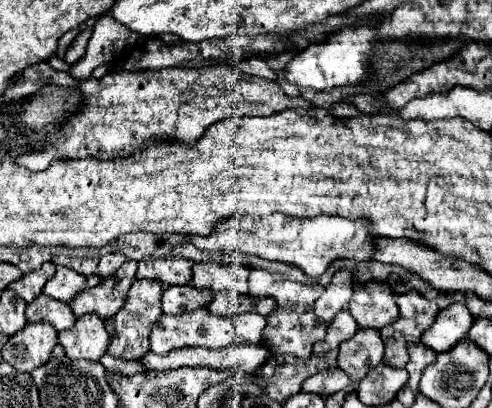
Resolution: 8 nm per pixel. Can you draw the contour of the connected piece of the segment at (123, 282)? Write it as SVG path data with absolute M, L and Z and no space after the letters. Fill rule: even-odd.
M126 261L120 265L118 271L114 271L114 275L102 279L102 283L98 283L96 287L80 291L70 303L72 313L76 317L82 317L86 313L96 313L102 319L110 319L112 315L116 315L124 305L126 293L134 281L136 265L138 261Z

